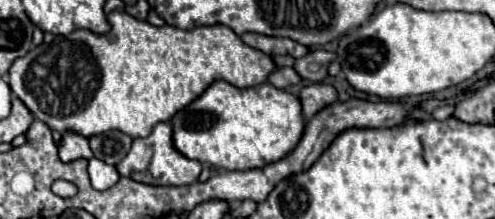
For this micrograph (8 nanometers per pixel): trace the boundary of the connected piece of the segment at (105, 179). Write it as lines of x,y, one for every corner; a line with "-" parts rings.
92,158
90,160
90,166
88,166
88,172
90,172
90,180
94,186
114,186
120,178
118,170
98,158

